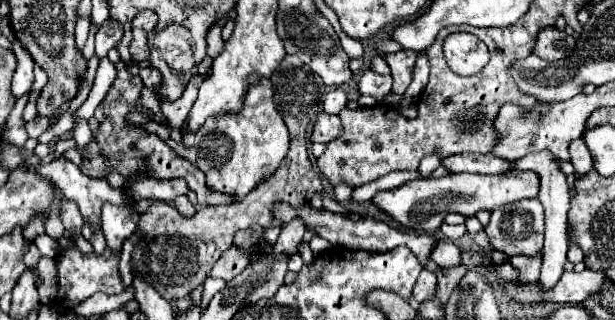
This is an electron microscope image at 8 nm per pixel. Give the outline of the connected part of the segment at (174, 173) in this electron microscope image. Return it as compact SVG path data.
M122 61L116 63L118 77L116 77L116 81L112 83L110 91L106 93L106 97L104 97L104 101L102 101L102 109L104 109L106 115L104 115L104 121L100 123L96 141L98 141L98 145L100 145L100 155L104 157L104 165L98 165L98 149L96 149L96 141L92 139L92 143L82 151L82 153L84 153L84 161L82 161L80 169L86 171L86 175L88 175L88 177L94 177L94 179L102 179L102 177L106 177L110 171L118 171L118 173L120 173L122 177L126 177L126 179L128 179L130 175L134 175L134 171L150 171L148 177L154 177L154 179L176 179L176 177L180 177L180 179L184 179L184 181L188 183L188 187L198 195L198 203L200 203L200 205L228 205L232 197L230 197L230 195L216 193L216 191L210 191L210 189L206 187L206 179L204 179L202 171L200 171L196 165L192 165L188 159L176 155L156 133L148 133L148 131L144 131L142 127L132 125L130 121L126 121L126 115L128 115L130 109L136 105L136 101L138 101L138 97L140 97L144 85L142 85L142 79L140 79L138 75L136 75L136 77L130 75L124 67L126 67L126 65L124 65Z

